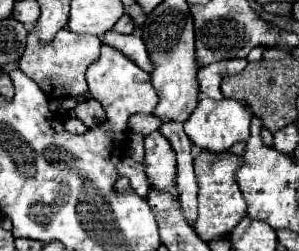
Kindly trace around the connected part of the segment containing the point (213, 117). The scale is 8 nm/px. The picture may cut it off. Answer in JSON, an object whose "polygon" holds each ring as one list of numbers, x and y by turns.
{"polygon":[[200,98,196,110,190,114,190,118,184,124,184,130,192,144,196,144,202,150,208,152,226,152,234,142,246,142,250,138,250,118,252,114,248,108,244,108,242,102,238,100,212,100,212,98]]}

